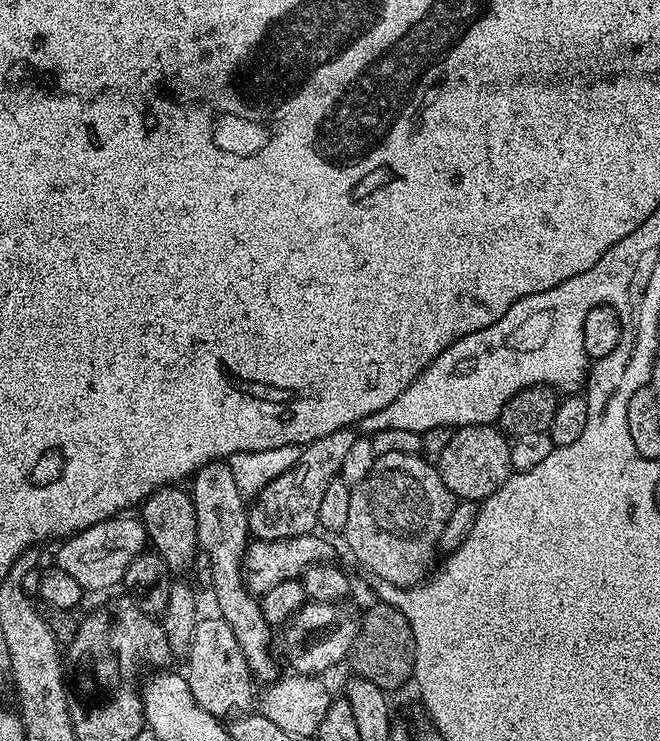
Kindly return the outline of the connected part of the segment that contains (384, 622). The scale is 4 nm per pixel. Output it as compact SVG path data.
M375 602L364 612L364 617L358 620L356 637L353 640L350 653L350 663L357 677L366 682L374 682L374 686L392 694L395 688L413 679L416 643L414 630L410 630L410 622L406 622L406 614L394 606L383 602Z

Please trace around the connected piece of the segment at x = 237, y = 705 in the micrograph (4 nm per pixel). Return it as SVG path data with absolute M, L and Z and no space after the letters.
M205 615L198 620L186 663L190 694L194 694L194 702L198 702L202 710L217 718L231 718L247 713L251 704L253 707L254 677L242 654L242 648L238 646L238 638L234 638L234 630L230 630L228 623L220 619L219 615Z

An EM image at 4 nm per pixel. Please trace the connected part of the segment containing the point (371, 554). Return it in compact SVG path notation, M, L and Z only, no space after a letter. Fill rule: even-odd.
M422 455L378 456L366 479L352 488L350 514L346 517L342 539L356 555L357 562L366 571L373 572L377 581L399 588L410 588L413 584L421 583L433 571L437 563L439 538L442 537L442 530L445 529L457 501L457 497L442 482L439 467L435 463L429 463Z

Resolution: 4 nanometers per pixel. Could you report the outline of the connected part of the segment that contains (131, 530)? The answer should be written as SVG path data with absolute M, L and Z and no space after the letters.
M121 514L67 537L57 547L60 549L56 552L55 563L77 580L78 586L89 593L100 592L103 588L114 587L115 584L117 587L123 581L130 562L134 562L134 558L138 558L148 547L148 535L143 520L132 514Z

